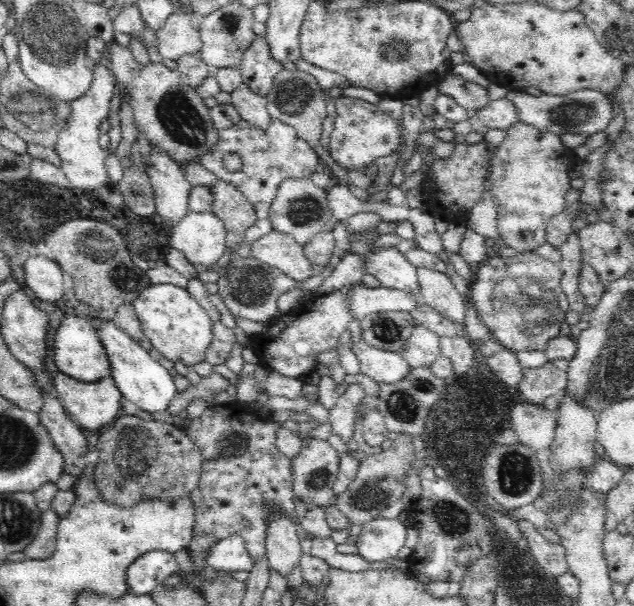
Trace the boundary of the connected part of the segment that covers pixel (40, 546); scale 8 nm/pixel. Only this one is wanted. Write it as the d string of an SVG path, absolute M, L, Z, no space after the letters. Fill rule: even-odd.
M52 510L42 513L41 527L37 537L23 550L26 559L45 560L57 549L57 530L61 516Z

